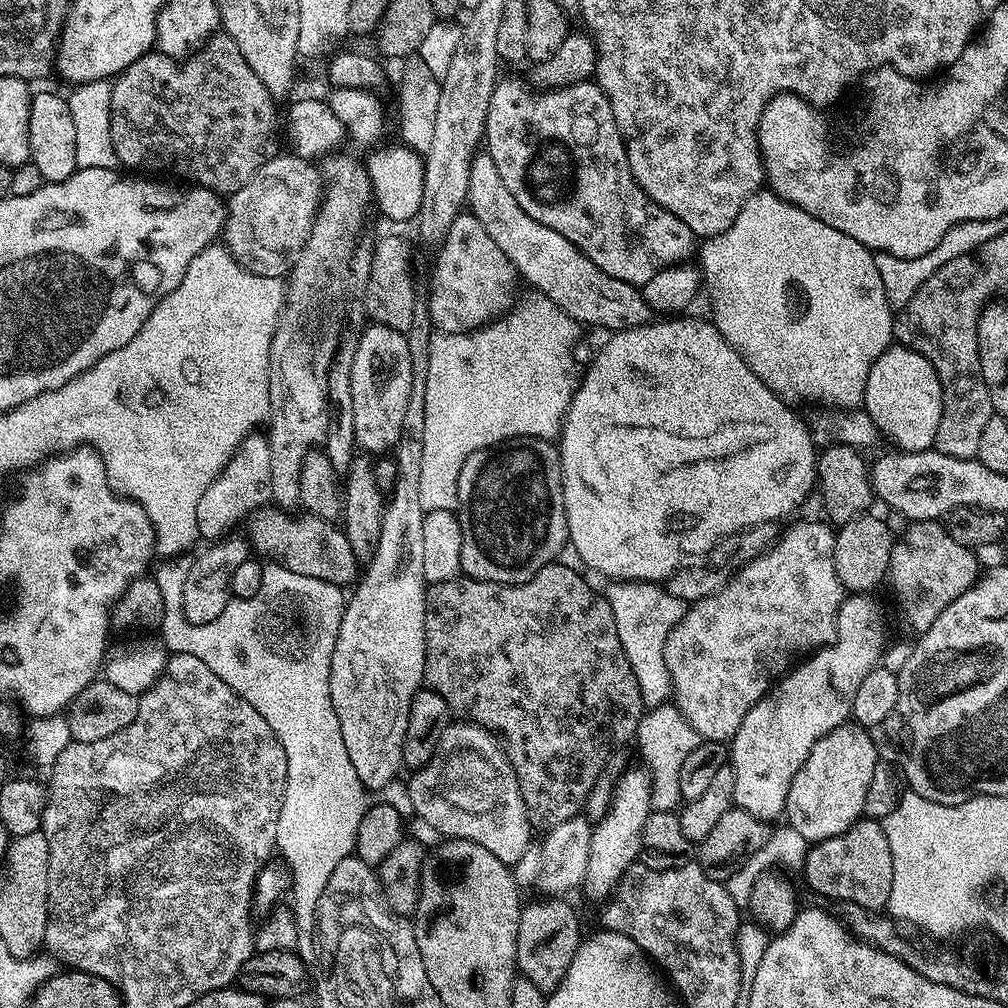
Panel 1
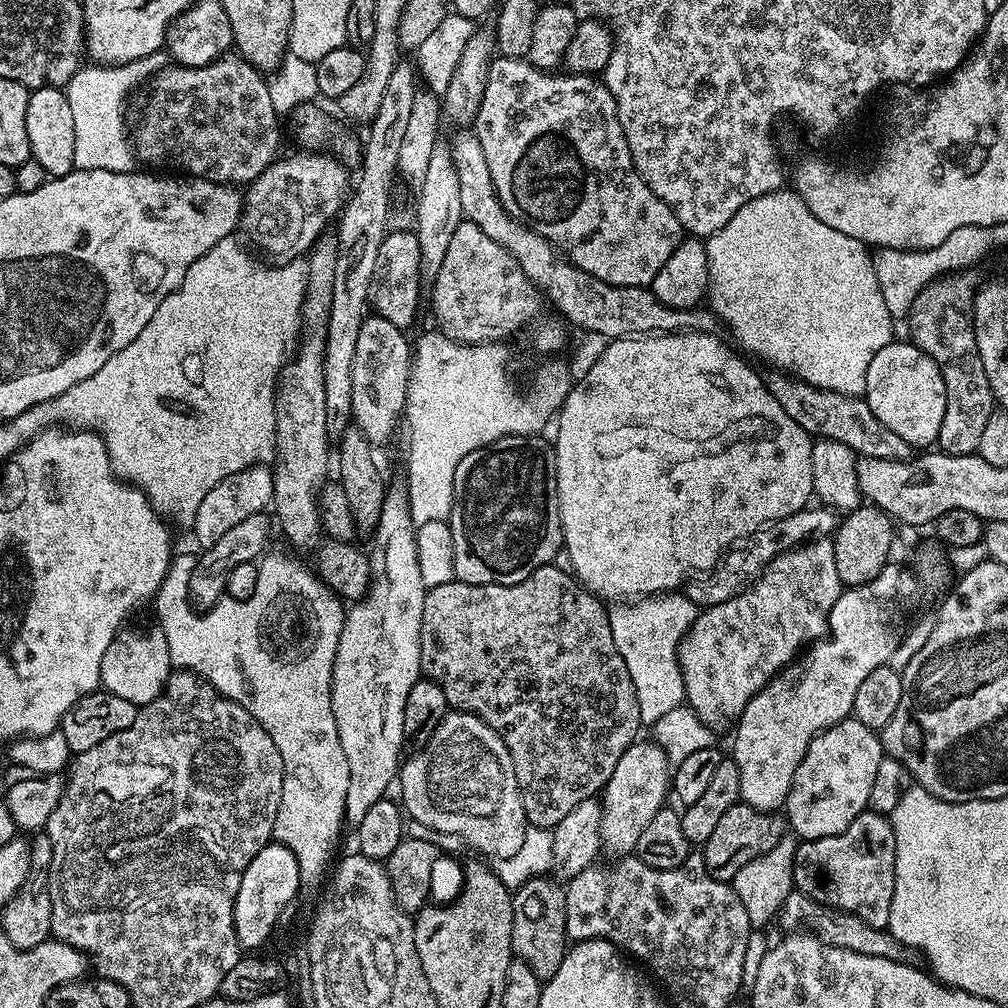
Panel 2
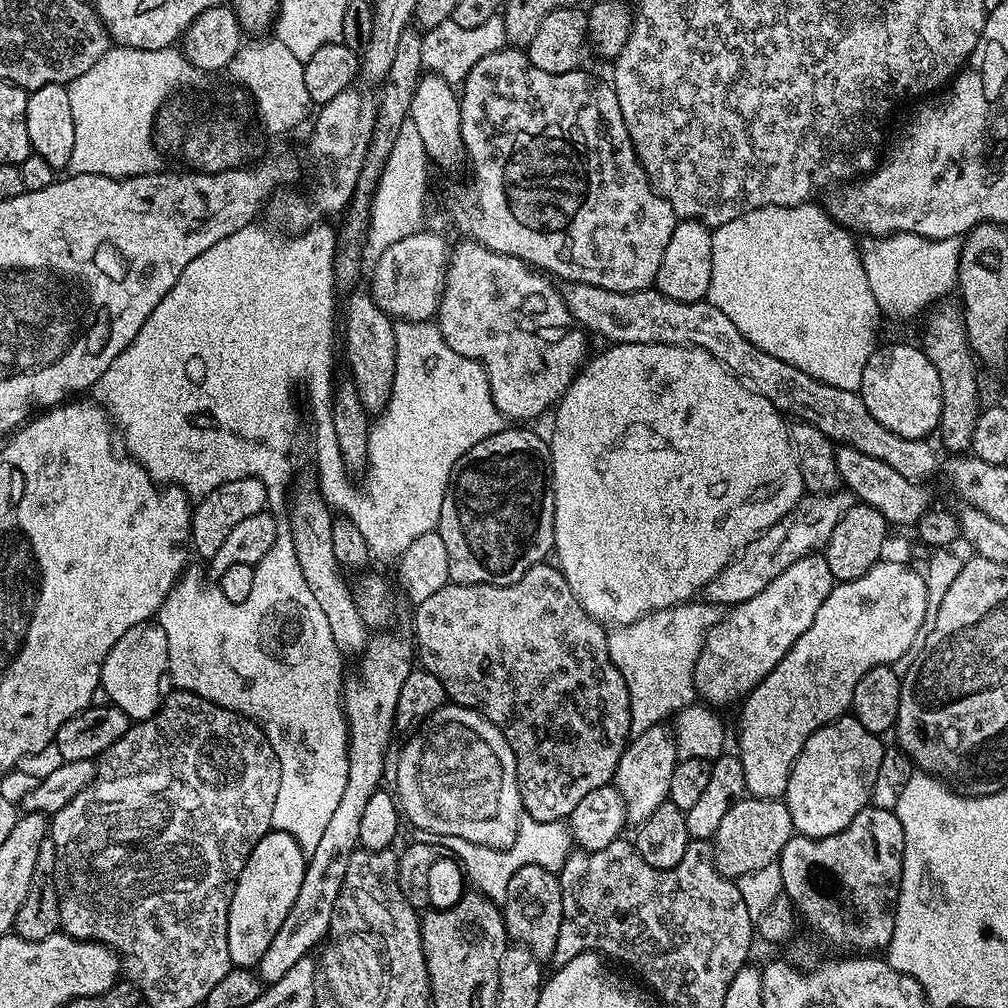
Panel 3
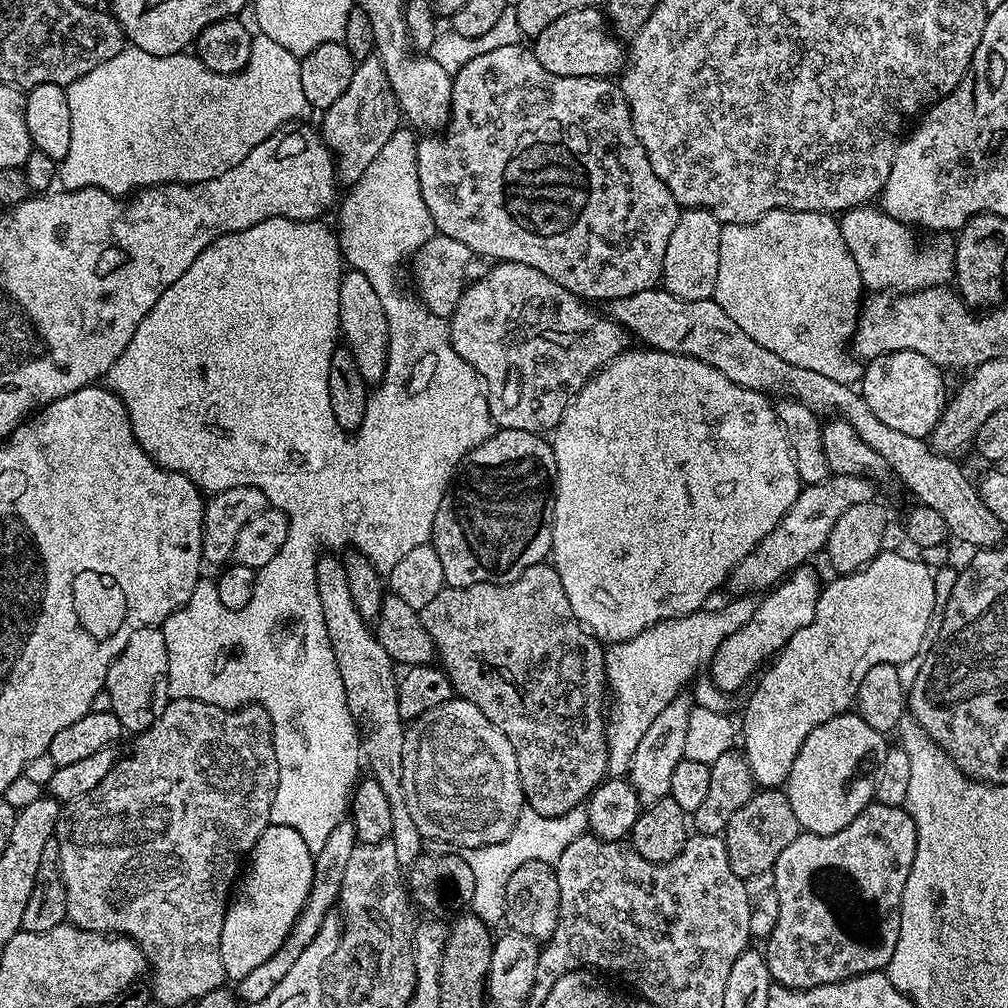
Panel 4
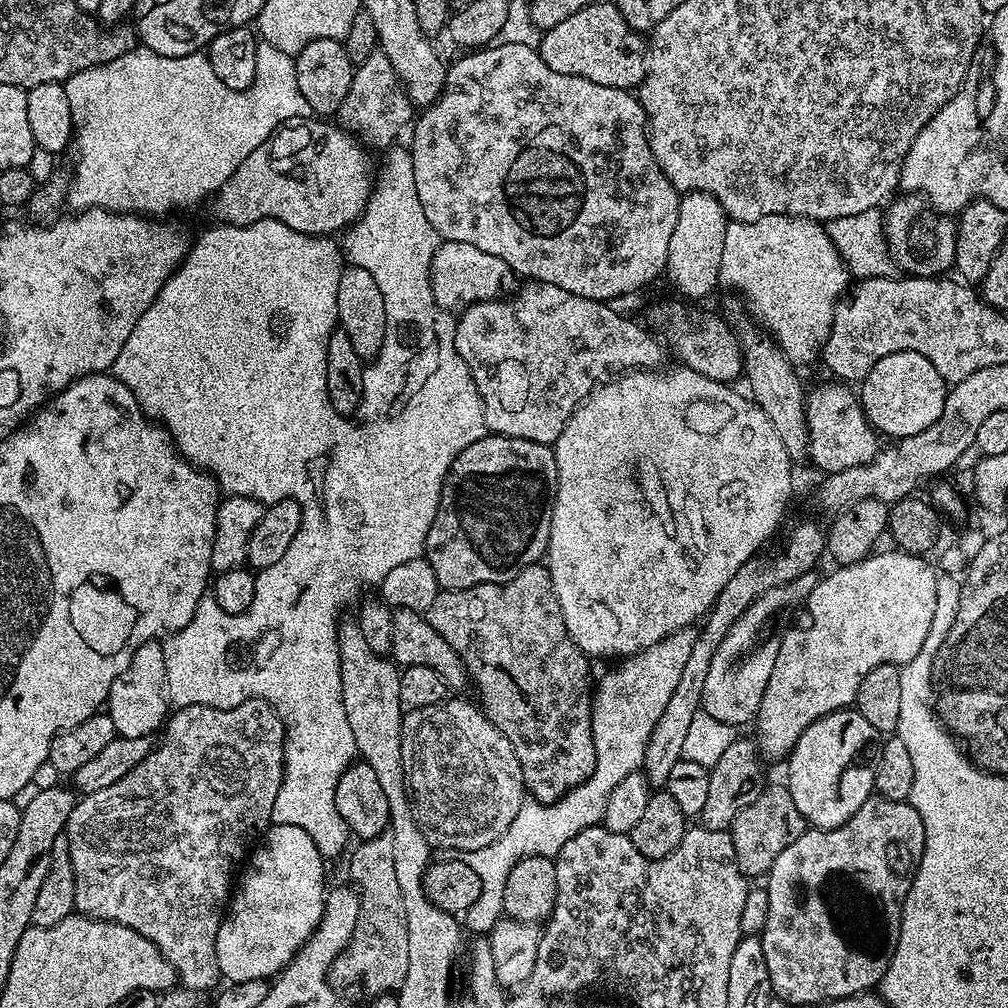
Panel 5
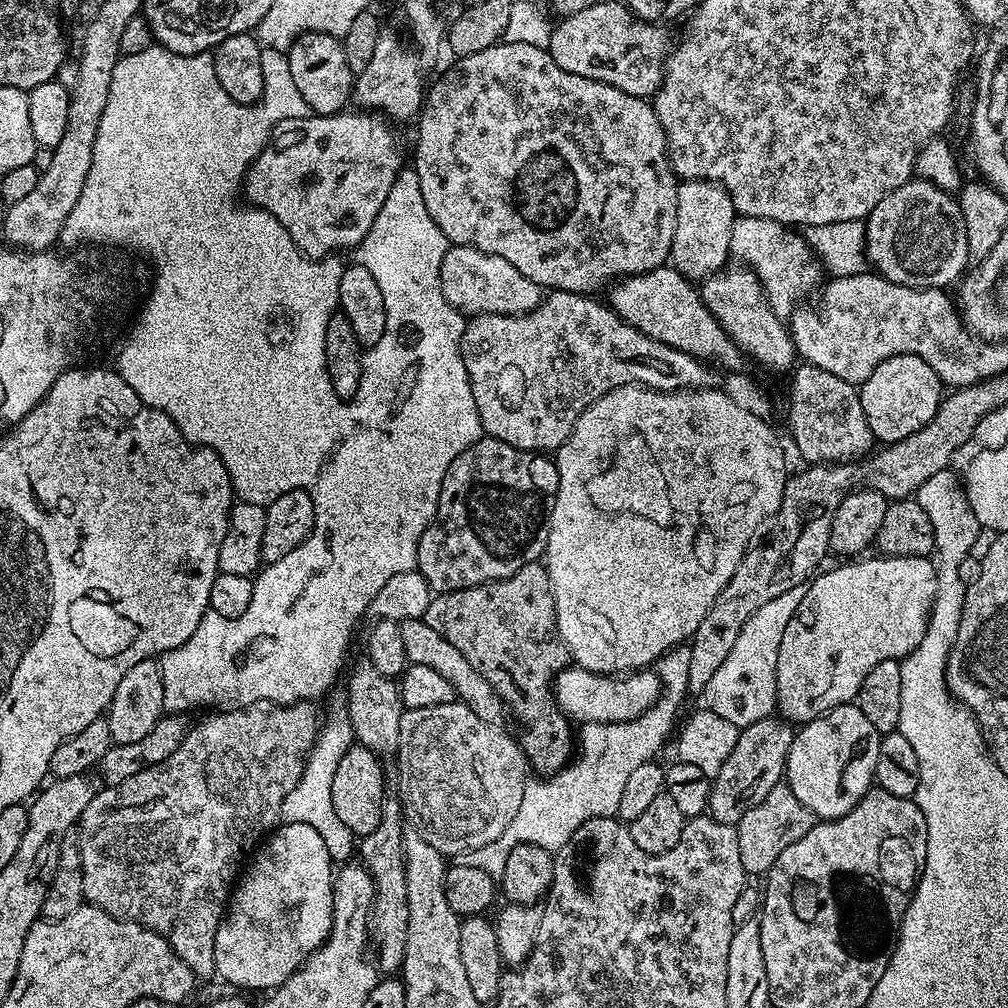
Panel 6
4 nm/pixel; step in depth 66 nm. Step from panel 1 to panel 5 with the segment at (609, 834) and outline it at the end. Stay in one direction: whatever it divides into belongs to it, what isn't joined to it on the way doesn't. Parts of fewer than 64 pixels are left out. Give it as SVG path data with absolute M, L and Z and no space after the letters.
M804 520L796 524L788 532L788 541L784 544L784 552L777 556L757 555L748 560L722 586L718 598L712 603L712 611L703 617L704 629L699 629L694 642L694 650L690 650L690 659L682 669L682 678L678 678L678 686L674 694L670 694L670 702L666 704L666 710L662 712L662 718L654 726L654 734L650 734L650 742L646 746L644 754L643 774L649 785L667 785L670 778L670 769L674 762L682 758L682 741L694 719L694 714L701 711L700 699L702 698L702 686L706 686L706 674L710 674L710 662L714 654L720 649L723 640L729 639L734 622L738 622L740 616L745 615L751 609L753 602L759 596L768 596L773 590L779 590L789 580L796 580L803 572L808 572L817 567L820 555L826 552L826 532L823 527L819 528L812 520Z

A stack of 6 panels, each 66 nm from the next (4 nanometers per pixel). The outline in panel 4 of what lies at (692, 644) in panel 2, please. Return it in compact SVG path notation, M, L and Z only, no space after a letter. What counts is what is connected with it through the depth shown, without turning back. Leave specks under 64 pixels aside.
M812 566L795 568L789 576L784 577L757 603L751 618L716 647L716 651L710 657L710 665L712 664L710 679L723 692L729 694L735 694L748 679L751 681L776 653L781 652L786 642L790 642L790 638L798 634L798 630L814 622L814 610L820 597L821 587L822 580L816 577Z

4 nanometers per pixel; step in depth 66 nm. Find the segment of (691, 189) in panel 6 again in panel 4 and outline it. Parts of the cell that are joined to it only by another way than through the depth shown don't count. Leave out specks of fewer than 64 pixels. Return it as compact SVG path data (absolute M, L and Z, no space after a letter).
M685 208L666 246L662 287L683 300L711 300L718 286L718 246L721 224L705 208Z

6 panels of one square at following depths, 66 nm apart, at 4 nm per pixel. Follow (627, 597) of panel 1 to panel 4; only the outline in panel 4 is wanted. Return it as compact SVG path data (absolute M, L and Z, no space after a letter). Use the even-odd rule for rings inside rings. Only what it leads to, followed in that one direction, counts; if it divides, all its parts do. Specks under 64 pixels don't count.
M732 598L725 608L717 612L701 610L673 620L663 620L621 644L607 645L604 669L610 693L610 711L606 716L608 734L608 770L613 777L624 778L634 758L638 741L658 713L674 702L684 688L693 683L700 663L707 661L728 635L743 626L756 609L752 598ZM693 675L693 676L692 676Z

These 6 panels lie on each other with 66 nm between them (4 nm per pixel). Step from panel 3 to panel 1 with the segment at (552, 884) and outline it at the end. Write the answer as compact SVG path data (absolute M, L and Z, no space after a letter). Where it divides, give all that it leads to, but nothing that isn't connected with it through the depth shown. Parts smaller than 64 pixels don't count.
M539 898L523 905L518 918L518 950L516 967L519 975L525 980L534 982L538 990L551 994L566 978L570 962L582 939L580 920L576 912L564 898Z

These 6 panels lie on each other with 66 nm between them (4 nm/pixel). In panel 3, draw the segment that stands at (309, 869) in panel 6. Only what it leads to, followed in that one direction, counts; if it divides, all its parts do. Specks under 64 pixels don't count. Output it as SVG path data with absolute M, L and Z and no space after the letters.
M269 830L254 846L250 858L246 858L242 866L242 874L236 879L236 889L230 902L226 938L233 966L255 969L262 954L270 950L270 942L274 942L278 928L286 922L286 916L302 890L305 863L306 853L285 832Z

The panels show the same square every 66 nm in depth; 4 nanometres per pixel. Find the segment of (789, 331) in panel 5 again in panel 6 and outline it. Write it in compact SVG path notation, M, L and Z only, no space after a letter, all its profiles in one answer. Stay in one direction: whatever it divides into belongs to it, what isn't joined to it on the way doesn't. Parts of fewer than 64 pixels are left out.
M737 215L730 230L730 253L741 265L749 268L764 288L770 306L781 318L791 317L803 296L817 291L822 268L803 235L791 227L766 218Z

